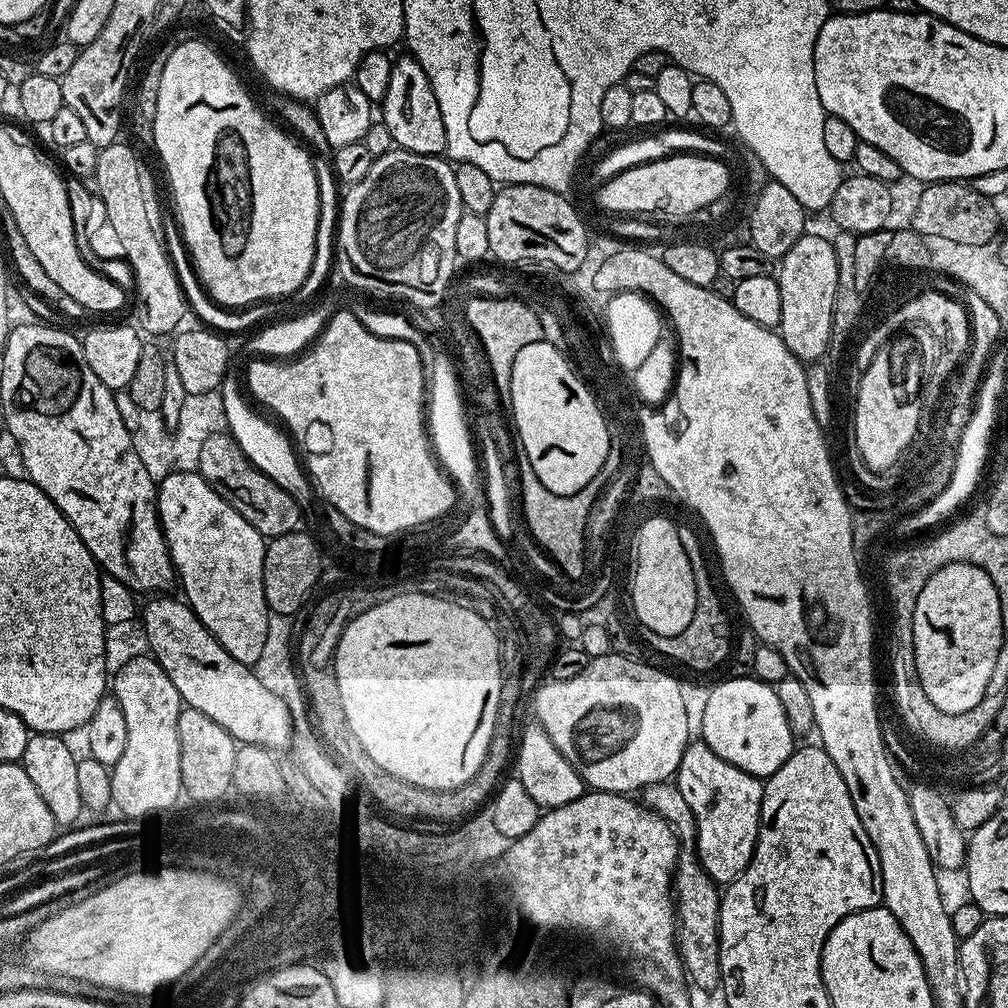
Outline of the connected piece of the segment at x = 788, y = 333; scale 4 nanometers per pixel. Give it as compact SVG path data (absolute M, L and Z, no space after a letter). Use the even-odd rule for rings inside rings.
M805 234L780 257L778 267L782 290L780 337L800 361L823 361L831 340L831 315L834 314L835 290L838 289L839 270L842 267L842 261L836 257L836 248L824 236Z

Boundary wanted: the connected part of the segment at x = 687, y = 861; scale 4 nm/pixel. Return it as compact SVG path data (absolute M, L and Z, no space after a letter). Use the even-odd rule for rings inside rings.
M675 782L651 784L642 790L642 803L645 808L657 812L663 820L672 828L676 835L676 841L680 843L678 858L676 859L676 871L674 873L674 907L676 910L676 946L680 963L684 966L685 976L692 973L696 984L703 988L710 988L716 983L716 973L720 971L720 897L721 889L716 881L706 874L706 870L700 861L700 855L696 853L696 823L694 822L694 810L690 810L682 790L678 790Z

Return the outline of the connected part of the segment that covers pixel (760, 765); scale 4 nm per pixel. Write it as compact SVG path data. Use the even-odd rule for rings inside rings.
M751 674L724 680L709 690L700 712L699 739L718 758L761 778L773 776L794 751L794 737L775 687Z

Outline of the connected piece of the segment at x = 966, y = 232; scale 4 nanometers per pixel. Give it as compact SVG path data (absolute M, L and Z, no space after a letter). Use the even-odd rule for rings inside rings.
M933 181L919 191L911 229L928 238L939 236L963 244L980 245L993 241L1002 221L991 198L974 191L961 181Z

